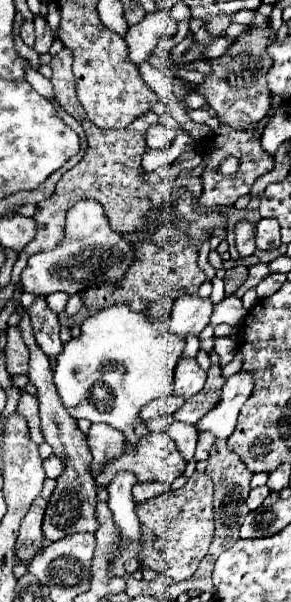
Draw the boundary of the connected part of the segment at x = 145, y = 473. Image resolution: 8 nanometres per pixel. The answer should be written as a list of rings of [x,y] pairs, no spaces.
[[[148,432],[146,436],[142,436],[142,440],[138,440],[138,444],[126,442],[124,454],[106,462],[106,466],[96,476],[96,484],[102,488],[108,488],[108,484],[116,478],[118,472],[132,472],[138,478],[138,482],[172,484],[184,472],[184,468],[186,468],[186,462],[182,460],[172,436],[168,432]]]

